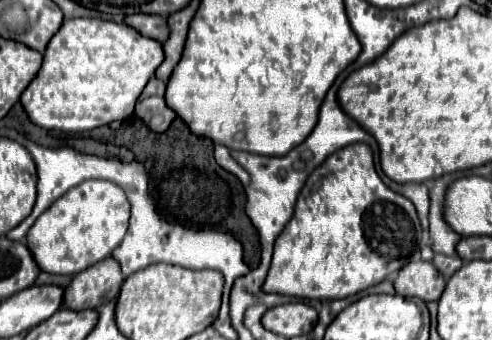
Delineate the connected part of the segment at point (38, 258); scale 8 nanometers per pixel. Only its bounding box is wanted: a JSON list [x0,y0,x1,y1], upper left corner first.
[27,179,129,275]

